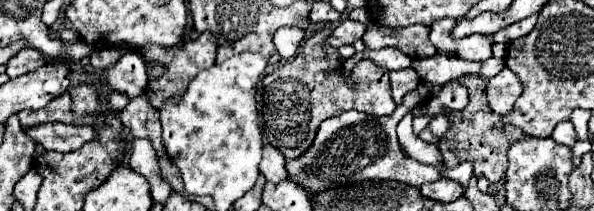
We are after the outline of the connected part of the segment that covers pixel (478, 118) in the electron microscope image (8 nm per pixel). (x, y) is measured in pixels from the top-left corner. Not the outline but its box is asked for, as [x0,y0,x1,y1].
[440,76,526,184]

